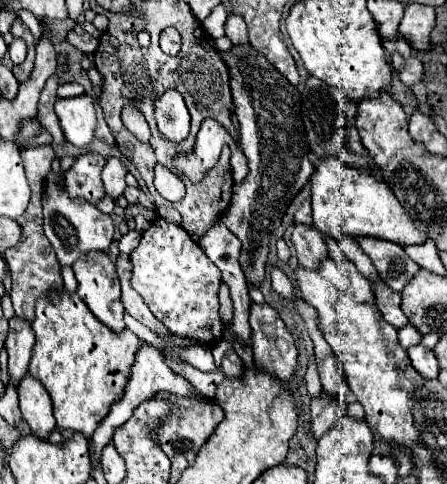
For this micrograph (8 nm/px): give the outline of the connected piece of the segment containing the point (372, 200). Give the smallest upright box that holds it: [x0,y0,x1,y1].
[311,157,427,245]

